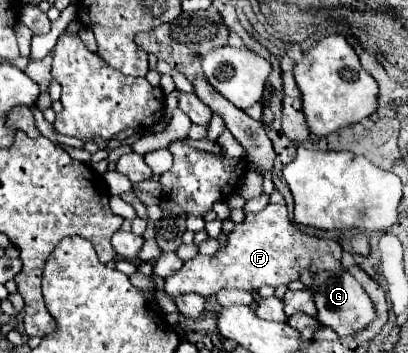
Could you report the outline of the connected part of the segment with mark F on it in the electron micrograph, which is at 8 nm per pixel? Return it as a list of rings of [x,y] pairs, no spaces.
[[[268,204],[256,214],[246,214],[242,224],[236,224],[228,234],[228,244],[212,256],[196,256],[184,262],[184,266],[164,280],[164,292],[174,298],[178,294],[200,294],[204,298],[216,296],[224,288],[258,290],[260,286],[278,288],[298,280],[304,270],[316,274],[324,270],[340,270],[342,246],[336,240],[316,238],[300,232],[296,224],[288,220],[284,204]]]

